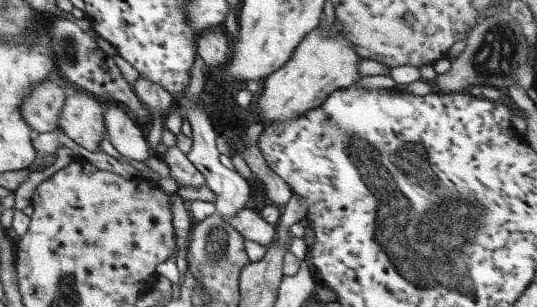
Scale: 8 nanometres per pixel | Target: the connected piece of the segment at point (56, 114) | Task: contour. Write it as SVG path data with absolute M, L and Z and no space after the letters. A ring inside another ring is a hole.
M49 77L32 86L20 104L20 113L34 135L59 128L60 110L67 95L68 90Z

